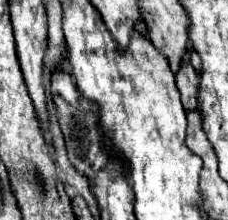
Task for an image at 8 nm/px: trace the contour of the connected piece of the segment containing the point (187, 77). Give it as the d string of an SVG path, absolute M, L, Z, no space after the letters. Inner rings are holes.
M190 49L184 55L184 65L176 73L176 87L182 95L182 107L186 111L198 109L198 75L190 65Z

